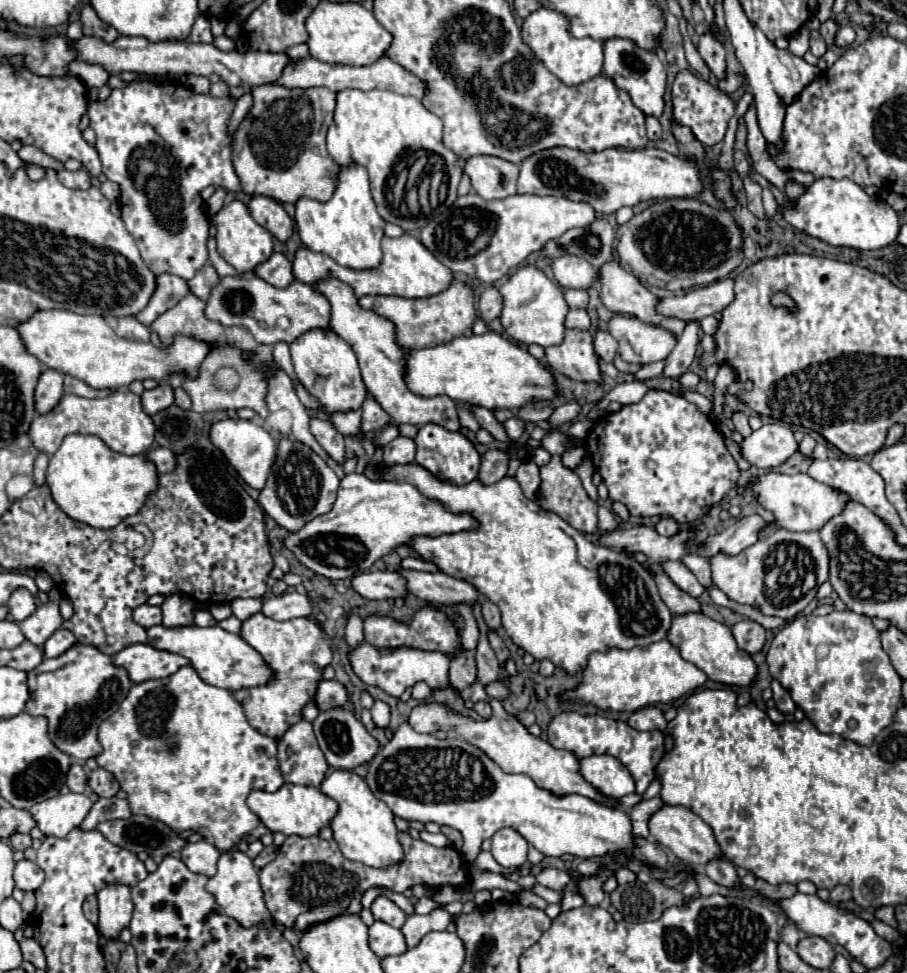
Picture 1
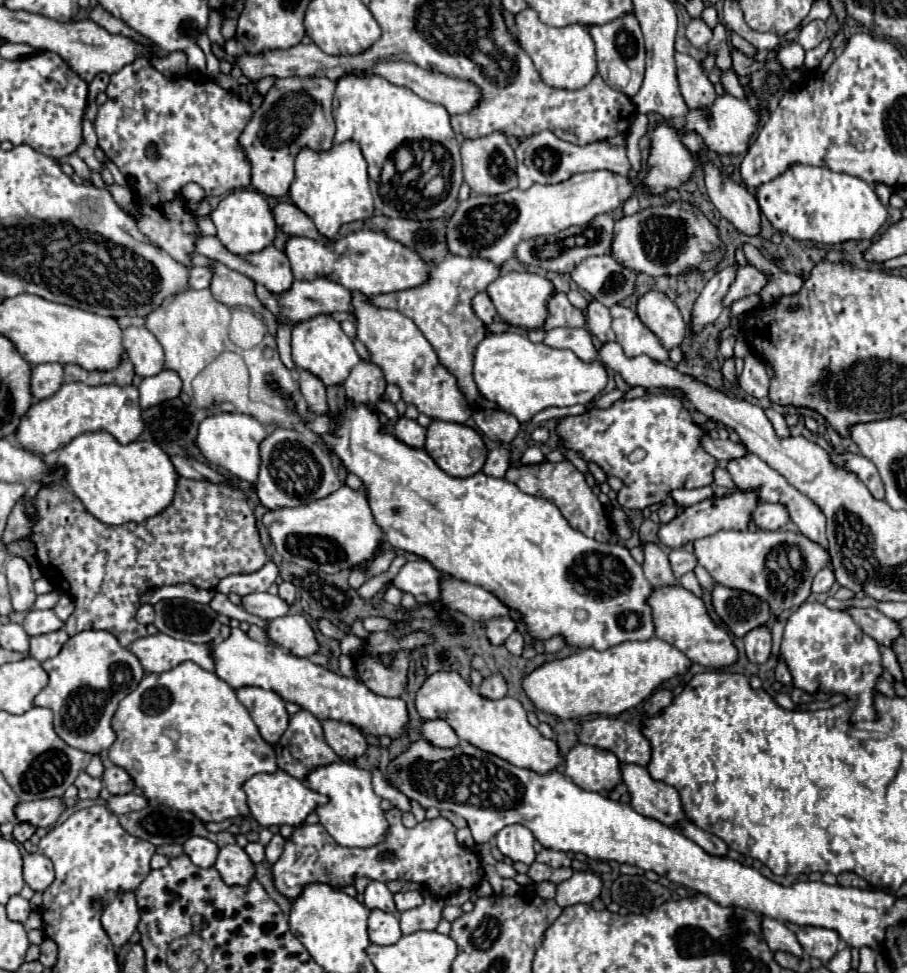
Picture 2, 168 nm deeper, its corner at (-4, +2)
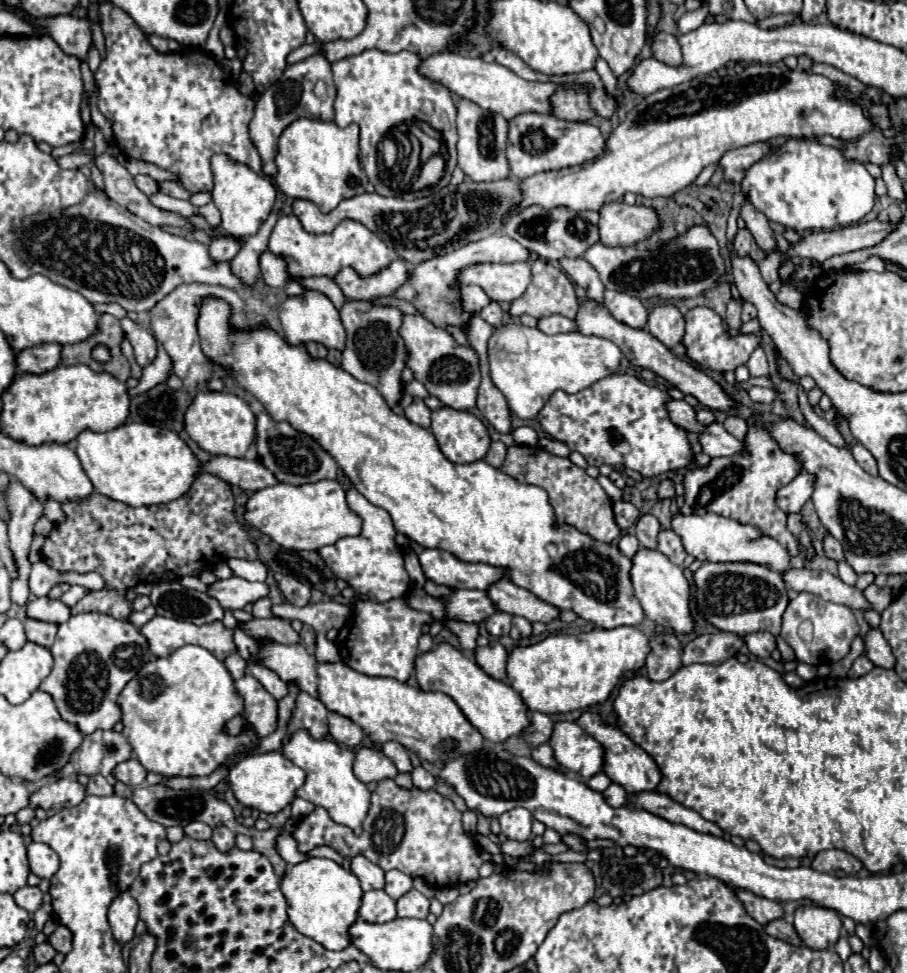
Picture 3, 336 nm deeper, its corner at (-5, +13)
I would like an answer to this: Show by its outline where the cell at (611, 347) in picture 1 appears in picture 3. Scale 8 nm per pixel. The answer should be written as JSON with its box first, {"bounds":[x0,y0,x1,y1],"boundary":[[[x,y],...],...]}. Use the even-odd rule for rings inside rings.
{"bounds":[560,257,604,303],"boundary":[[[562,257],[560,267],[566,271],[566,275],[580,287],[586,289],[588,297],[594,301],[602,303],[602,293],[604,293],[604,285],[596,273],[596,269],[592,269],[592,265],[588,265],[588,261],[584,261],[584,257]]]}

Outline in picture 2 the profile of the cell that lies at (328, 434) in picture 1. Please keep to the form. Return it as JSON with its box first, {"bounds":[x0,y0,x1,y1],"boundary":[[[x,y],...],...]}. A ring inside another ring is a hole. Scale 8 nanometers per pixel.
{"bounds":[299,370,327,416],"boundary":[[[301,370],[299,386],[301,386],[301,394],[303,394],[311,414],[313,416],[325,416],[327,414],[327,398],[325,398],[323,382],[317,376]]]}

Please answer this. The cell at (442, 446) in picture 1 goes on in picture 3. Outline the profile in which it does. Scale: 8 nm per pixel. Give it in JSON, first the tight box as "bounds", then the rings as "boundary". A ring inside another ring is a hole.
{"bounds":[432,407,490,463],"boundary":[[[442,407],[432,411],[432,425],[440,451],[452,463],[472,463],[486,455],[490,447],[490,435],[484,423],[470,411],[456,411]]]}

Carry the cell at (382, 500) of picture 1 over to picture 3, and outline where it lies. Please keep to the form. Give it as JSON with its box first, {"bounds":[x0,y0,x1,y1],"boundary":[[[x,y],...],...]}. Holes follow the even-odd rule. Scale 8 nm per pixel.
{"bounds":[244,481,362,551],"boundary":[[[316,481],[312,485],[278,483],[274,487],[264,487],[248,497],[244,519],[278,545],[296,551],[318,551],[346,535],[358,535],[362,527],[362,519],[348,509],[344,489],[338,481]]]}

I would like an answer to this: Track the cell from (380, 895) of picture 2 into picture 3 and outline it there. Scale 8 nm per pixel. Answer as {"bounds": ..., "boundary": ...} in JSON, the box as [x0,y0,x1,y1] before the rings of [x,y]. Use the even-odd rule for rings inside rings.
{"bounds":[350,855,384,891],"boundary":[[[356,855],[350,859],[350,867],[354,875],[360,879],[362,891],[372,891],[372,889],[382,889],[384,887],[384,871],[368,861],[364,855]]]}

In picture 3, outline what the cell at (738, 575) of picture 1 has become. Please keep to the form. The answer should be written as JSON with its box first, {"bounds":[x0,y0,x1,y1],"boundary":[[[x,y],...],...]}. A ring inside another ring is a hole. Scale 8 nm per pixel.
{"bounds":[672,513,788,573],"boundary":[[[704,513],[704,515],[672,515],[672,531],[682,539],[682,545],[686,553],[700,561],[712,561],[712,563],[726,563],[726,561],[750,561],[768,565],[770,569],[784,573],[788,565],[788,551],[772,537],[760,533],[758,529],[750,525],[740,525],[734,519],[720,517],[716,513]]]}

